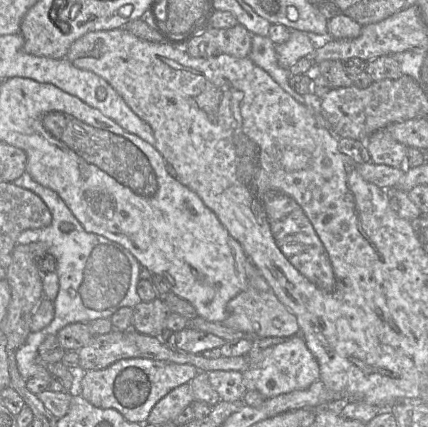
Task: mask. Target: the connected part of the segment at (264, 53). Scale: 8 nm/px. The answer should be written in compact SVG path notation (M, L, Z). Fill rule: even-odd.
M252 35L252 45L249 53L251 61L266 71L280 87L297 102L307 105L311 103L311 94L300 95L290 85L290 72L279 66L275 51L275 44L271 39L260 35Z

